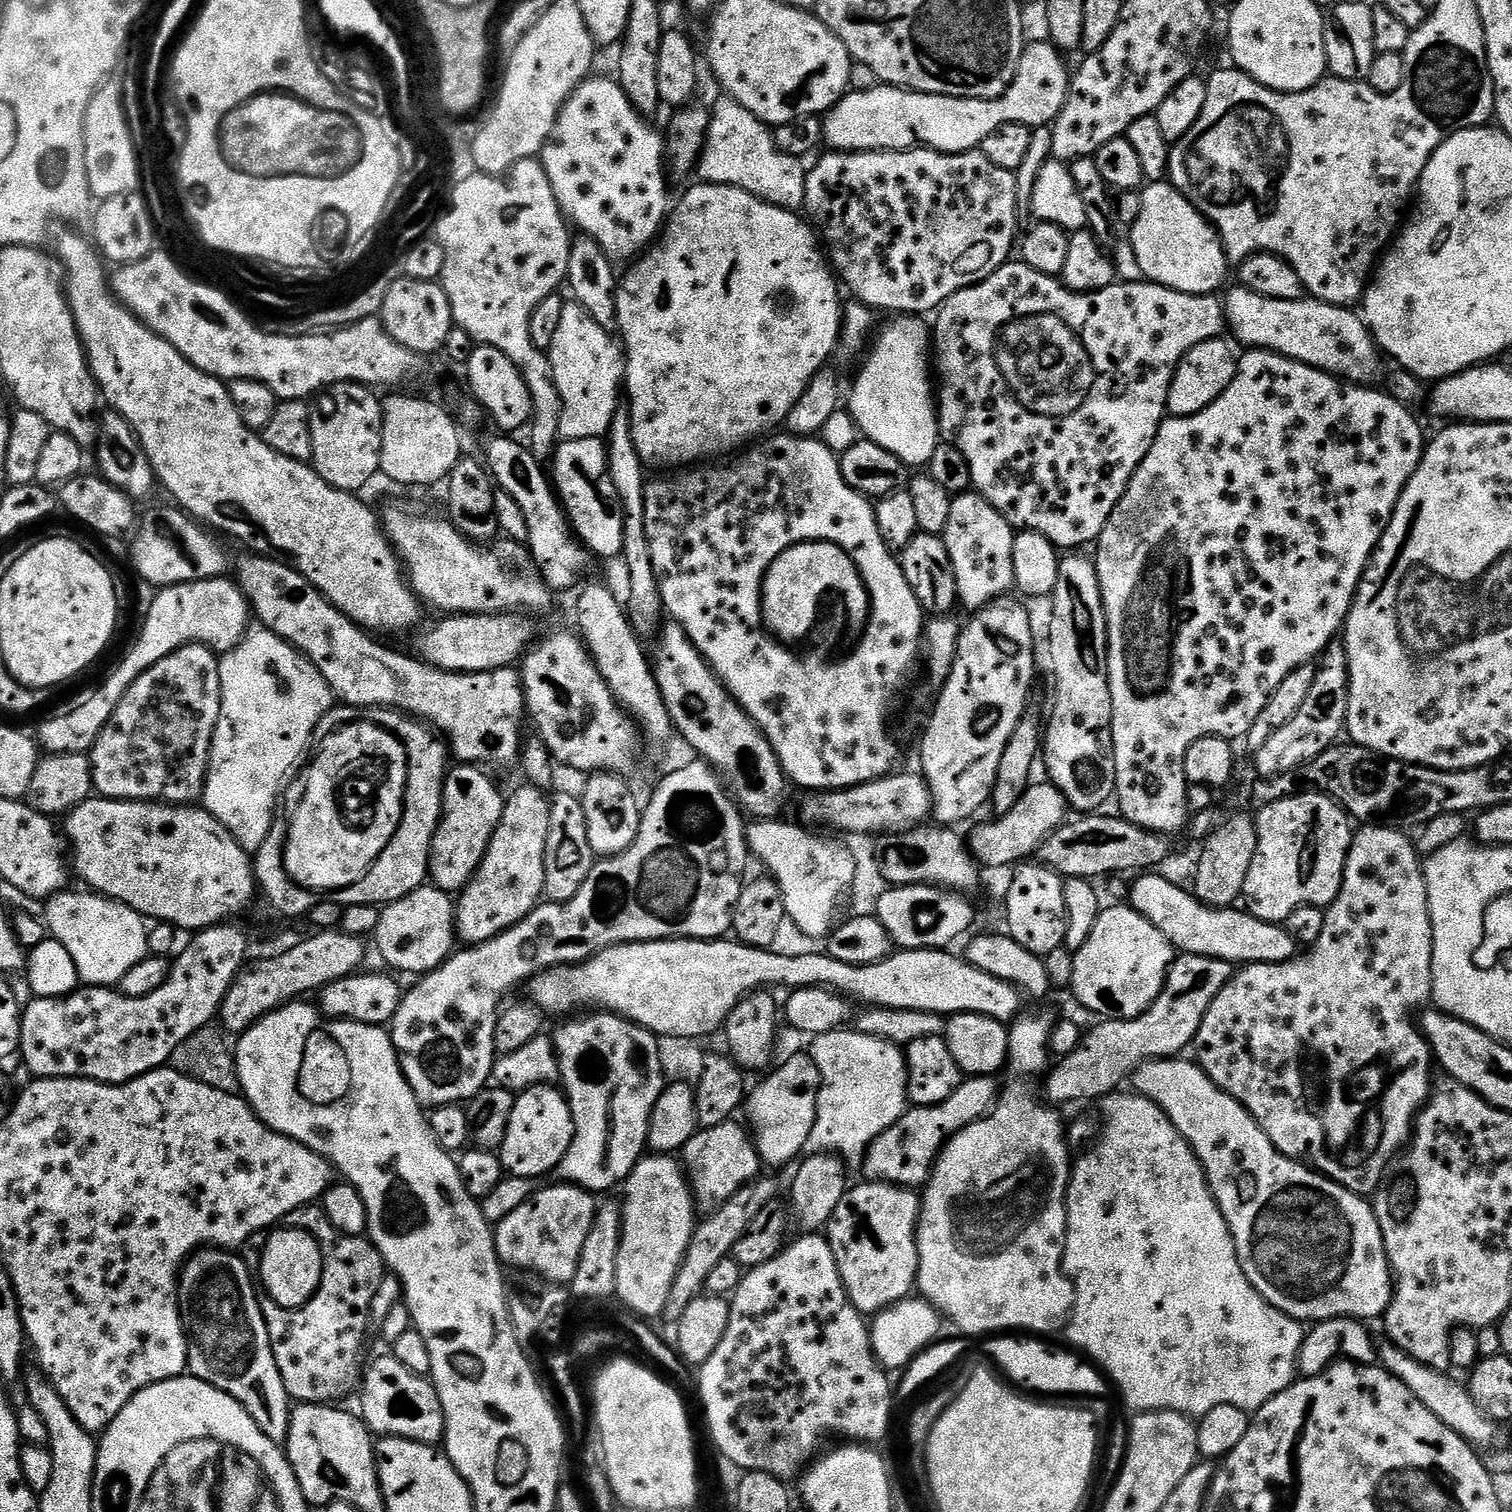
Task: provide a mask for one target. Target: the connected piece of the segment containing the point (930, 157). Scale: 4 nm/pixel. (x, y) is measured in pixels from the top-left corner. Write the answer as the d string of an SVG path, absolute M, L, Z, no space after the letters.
M917 146L903 152L838 152L828 150L825 153L825 156L813 168L811 165L808 172L808 181L805 186L806 212L826 245L826 252L830 257L830 264L835 275L843 281L846 288L846 283L848 283L849 290L856 295L853 297L859 303L865 304L873 310L881 308L884 312L896 312L892 314L925 314L924 312L932 314L951 296L961 292L963 288L968 288L971 284L980 284L990 274L997 272L1003 264L1009 263L1011 256L1008 255L1011 252L1013 255L1014 245L1018 240L1018 232L1016 236L1016 211L1020 208L1022 189L1016 184L1015 172L1006 170L1002 166L994 166L994 162L990 162L990 158L986 158L984 152L979 150L953 153L935 152L932 148Z

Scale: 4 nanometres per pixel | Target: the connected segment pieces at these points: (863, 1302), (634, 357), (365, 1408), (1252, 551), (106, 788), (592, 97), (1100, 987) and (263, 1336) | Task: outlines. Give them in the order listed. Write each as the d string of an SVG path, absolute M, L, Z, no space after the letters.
M860 1182L857 1188L856 1185L849 1187L844 1193L842 1202L838 1202L838 1210L834 1210L826 1225L826 1235L834 1250L848 1297L865 1317L875 1317L877 1312L884 1312L899 1300L909 1299L917 1287L920 1258L916 1245L916 1223L920 1220L920 1202L921 1197L915 1191L901 1188L899 1184Z
M696 182L681 198L680 205L677 208L675 205L663 229L663 240L664 244L657 243L649 247L631 265L633 268L625 276L623 273L616 290L616 301L620 323L618 332L619 335L624 335L622 348L626 353L626 404L632 414L634 446L638 446L638 454L645 465L661 464L664 470L676 470L681 466L707 461L704 460L707 456L720 458L723 457L720 456L723 452L735 453L749 442L779 429L776 427L779 424L781 427L787 421L790 410L794 410L794 402L802 398L802 390L806 390L814 374L818 374L818 370L831 361L828 359L831 358L832 351L837 351L842 323L841 285L826 259L825 249L818 243L813 225L803 215L770 205L742 188Z
M394 1354L380 1356L371 1364L372 1361L363 1369L362 1383L358 1388L358 1412L369 1432L380 1438L397 1436L419 1444L439 1445L444 1439L446 1418L431 1379L414 1374L414 1370L398 1362Z
M1248 350L1239 357L1236 366L1236 377L1234 382L1213 402L1206 410L1202 410L1193 416L1172 416L1165 419L1160 425L1155 442L1146 454L1146 458L1138 466L1138 470L1132 475L1132 481L1128 483L1128 488L1124 491L1124 496L1118 502L1118 506L1110 514L1106 526L1102 530L1099 540L1094 545L1094 563L1098 582L1100 583L1100 593L1104 603L1104 613L1108 619L1108 681L1110 682L1110 702L1112 703L1112 757L1116 763L1116 790L1115 799L1120 799L1119 815L1131 824L1142 826L1151 832L1159 832L1169 838L1175 837L1175 832L1180 832L1189 827L1190 809L1188 807L1188 779L1184 773L1184 759L1186 750L1194 746L1203 736L1222 736L1233 738L1232 736L1247 737L1250 726L1254 726L1254 721L1258 719L1258 714L1266 710L1266 702L1282 686L1282 682L1298 666L1311 664L1317 658L1323 656L1324 652L1341 635L1344 622L1348 618L1348 612L1352 608L1352 600L1356 597L1356 591L1360 589L1360 579L1363 578L1365 570L1368 568L1368 561L1372 559L1372 554L1380 544L1382 534L1388 528L1388 523L1392 520L1392 515L1396 509L1398 498L1402 490L1410 482L1414 470L1418 470L1420 459L1424 457L1426 447L1426 435L1420 429L1420 424L1416 421L1416 416L1409 405L1398 402L1394 397L1389 396L1387 391L1376 386L1361 386L1359 384L1349 384L1329 372L1323 372L1317 368L1306 366L1297 360L1291 360L1285 356L1279 356L1277 352L1266 352L1263 350Z
M191 644L185 648L178 649L172 656L162 658L134 686L126 690L122 702L118 702L118 710L110 718L110 722L102 730L102 734L96 739L96 744L90 753L92 762L92 782L95 791L101 797L109 800L150 800L153 802L163 802L166 804L183 804L185 806L195 805L204 799L204 787L208 778L208 763L210 762L210 750L214 742L214 730L218 726L220 717L220 707L222 706L222 690L220 689L220 662L217 653L203 644Z
M595 76L579 84L572 97L560 109L552 138L544 146L542 163L550 178L554 198L559 202L560 211L565 217L573 225L576 223L583 235L602 246L607 256L621 256L622 259L631 261L661 235L670 216L670 176L664 158L664 136L648 125L651 123L630 102L619 82Z
M1131 906L1125 908L1108 908L1105 907L1100 913L1098 922L1094 922L1094 930L1090 930L1090 938L1074 952L1074 978L1070 985L1070 992L1076 995L1076 1000L1084 1008L1089 1008L1092 1012L1097 1012L1097 1017L1107 1018L1109 1020L1132 1020L1136 1016L1140 1016L1150 1007L1150 1005L1158 998L1158 994L1164 989L1164 979L1168 976L1168 969L1171 968L1174 959L1174 949L1169 944L1168 939L1154 927L1150 921L1142 914L1138 914L1136 909Z
M209 1246L188 1257L180 1272L180 1317L188 1333L188 1372L202 1382L230 1394L230 1398L237 1400L248 1411L250 1418L258 1422L266 1438L283 1445L288 1438L294 1401L282 1382L270 1342L270 1324L256 1297L257 1291L249 1261L247 1264L235 1251Z

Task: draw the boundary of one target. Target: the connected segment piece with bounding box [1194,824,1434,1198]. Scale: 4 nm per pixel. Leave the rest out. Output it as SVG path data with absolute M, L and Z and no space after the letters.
M1370 824L1361 827L1353 835L1344 867L1340 896L1327 905L1326 926L1322 930L1322 938L1318 938L1318 942L1305 951L1308 952L1305 956L1297 955L1284 964L1249 964L1241 967L1232 980L1226 982L1226 986L1217 994L1214 1002L1210 1002L1210 1010L1206 1010L1206 1018L1202 1018L1202 1026L1194 1041L1197 1056L1195 1059L1200 1069L1254 1117L1276 1151L1292 1160L1310 1161L1315 1171L1365 1198L1371 1197L1383 1185L1390 1165L1397 1159L1401 1149L1411 1141L1417 1115L1434 1091L1432 1048L1416 1021L1418 1013L1433 1003L1434 934L1428 905L1428 887L1422 867L1422 856L1416 853L1411 838L1403 836L1400 832L1403 831L1396 826Z

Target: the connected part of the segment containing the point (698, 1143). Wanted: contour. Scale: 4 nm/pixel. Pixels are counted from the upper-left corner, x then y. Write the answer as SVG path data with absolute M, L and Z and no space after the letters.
M730 1119L722 1122L722 1126L700 1128L682 1150L682 1160L690 1173L692 1190L701 1209L719 1208L727 1200L734 1198L734 1194L738 1194L742 1186L761 1175L762 1161L756 1150L756 1141L743 1123L736 1123L735 1119Z

